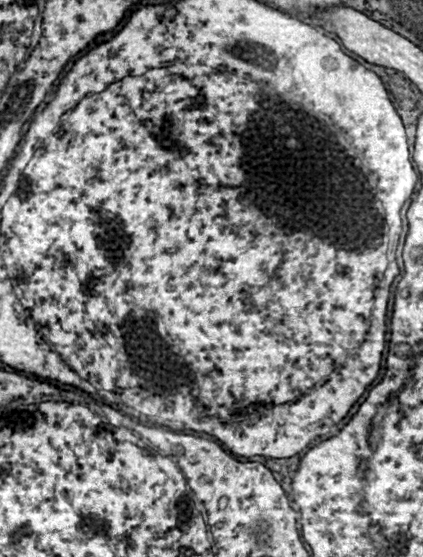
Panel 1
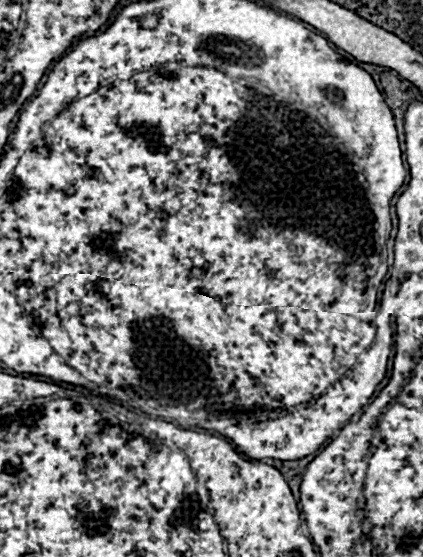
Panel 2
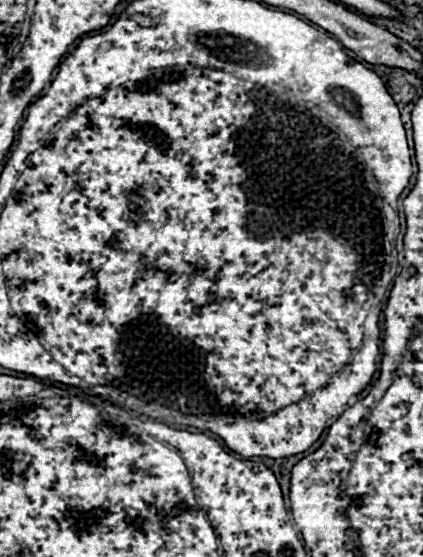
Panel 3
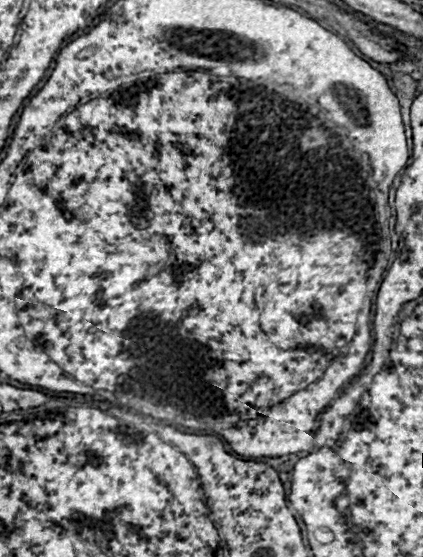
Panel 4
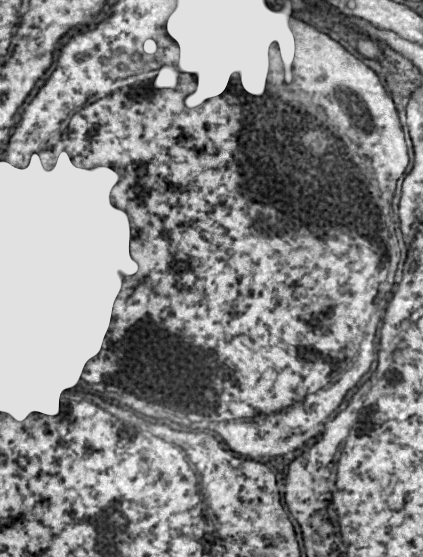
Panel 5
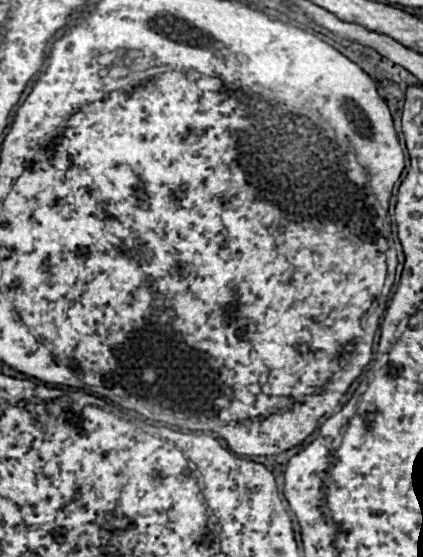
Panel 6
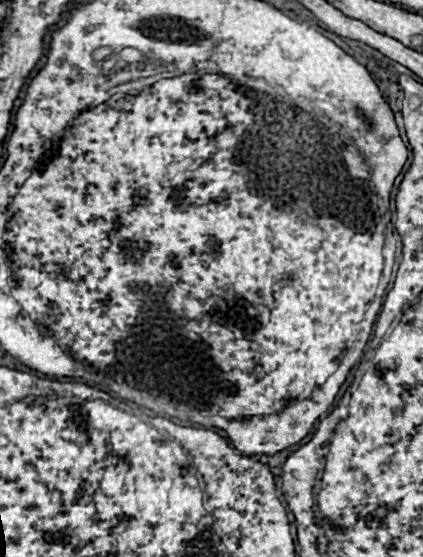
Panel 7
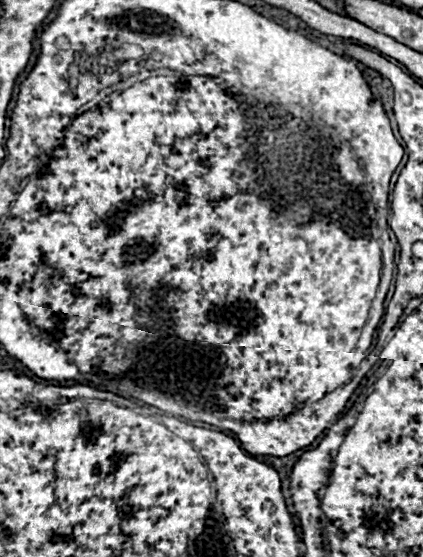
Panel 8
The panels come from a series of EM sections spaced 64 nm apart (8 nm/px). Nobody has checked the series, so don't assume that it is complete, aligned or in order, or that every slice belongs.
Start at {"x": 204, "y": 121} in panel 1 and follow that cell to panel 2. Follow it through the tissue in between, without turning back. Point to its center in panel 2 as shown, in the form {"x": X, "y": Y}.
{"x": 212, "y": 201}

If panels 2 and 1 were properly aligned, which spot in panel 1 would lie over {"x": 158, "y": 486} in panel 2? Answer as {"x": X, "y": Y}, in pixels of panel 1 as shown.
{"x": 152, "y": 490}

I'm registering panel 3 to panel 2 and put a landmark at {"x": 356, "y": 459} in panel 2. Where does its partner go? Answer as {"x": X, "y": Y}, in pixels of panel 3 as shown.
{"x": 347, "y": 458}

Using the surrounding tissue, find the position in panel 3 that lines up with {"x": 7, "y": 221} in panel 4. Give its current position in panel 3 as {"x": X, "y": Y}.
{"x": 12, "y": 218}

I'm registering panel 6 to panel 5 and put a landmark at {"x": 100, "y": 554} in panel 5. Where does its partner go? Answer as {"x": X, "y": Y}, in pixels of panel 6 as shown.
{"x": 102, "y": 556}

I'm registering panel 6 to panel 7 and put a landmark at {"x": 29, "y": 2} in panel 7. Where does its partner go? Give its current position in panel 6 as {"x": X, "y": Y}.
{"x": 25, "y": 6}

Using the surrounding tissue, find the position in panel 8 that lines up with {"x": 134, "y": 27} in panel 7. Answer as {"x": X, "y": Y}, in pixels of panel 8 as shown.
{"x": 125, "y": 23}

